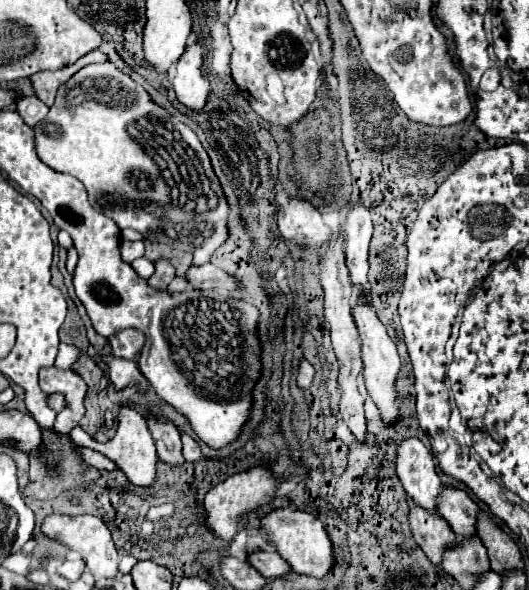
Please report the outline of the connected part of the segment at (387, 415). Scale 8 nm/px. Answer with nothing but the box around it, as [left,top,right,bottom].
[353,295,401,425]

